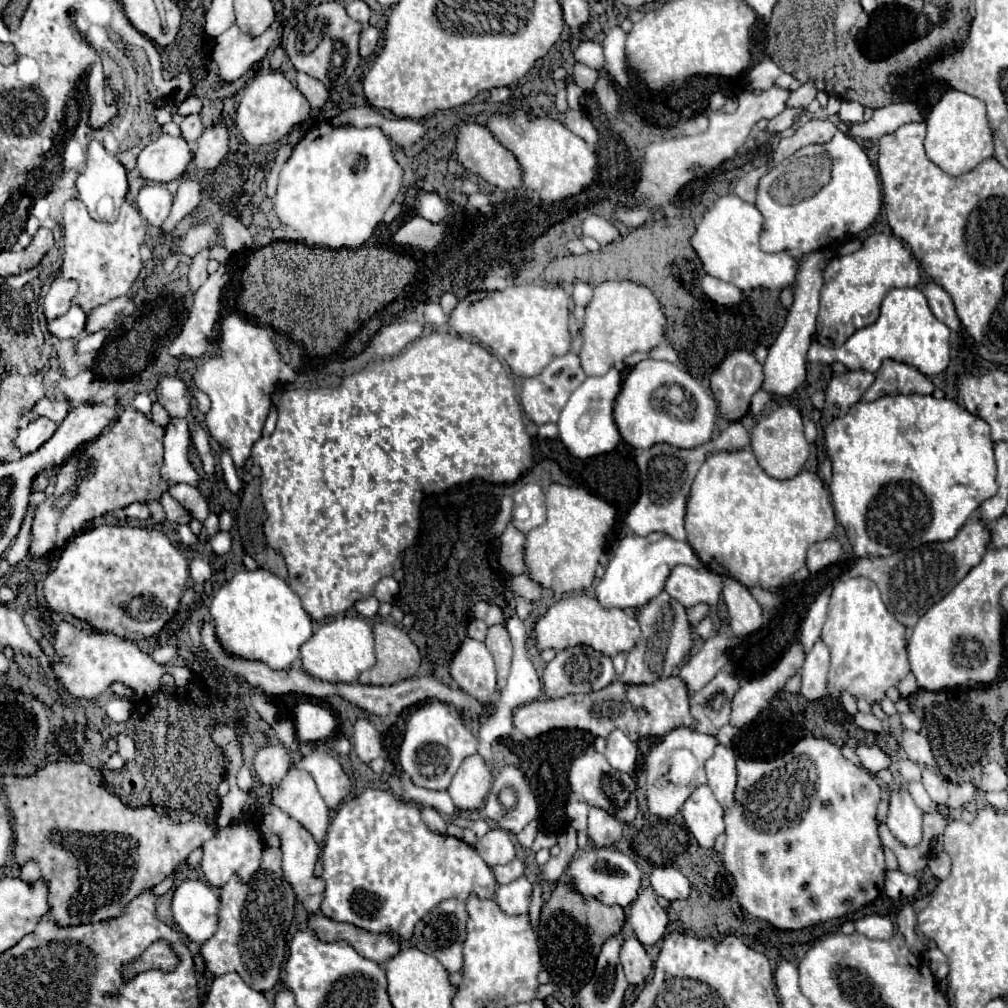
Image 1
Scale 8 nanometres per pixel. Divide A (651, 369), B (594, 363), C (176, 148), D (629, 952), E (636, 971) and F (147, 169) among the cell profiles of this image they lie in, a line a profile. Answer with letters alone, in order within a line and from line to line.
A
B
C F
D E

